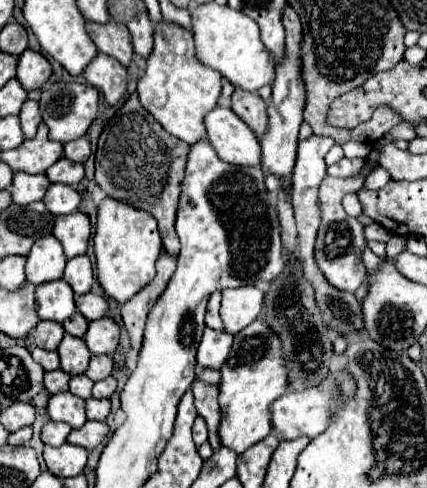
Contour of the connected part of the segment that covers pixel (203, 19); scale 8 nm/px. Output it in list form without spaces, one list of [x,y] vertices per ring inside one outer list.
[[[211,1],[197,5],[191,11],[191,23],[195,37],[195,57],[199,63],[217,69],[221,77],[243,91],[257,91],[259,87],[273,83],[275,69],[271,63],[271,55],[267,55],[265,47],[261,45],[259,25],[247,15],[231,9],[229,5],[221,7]]]

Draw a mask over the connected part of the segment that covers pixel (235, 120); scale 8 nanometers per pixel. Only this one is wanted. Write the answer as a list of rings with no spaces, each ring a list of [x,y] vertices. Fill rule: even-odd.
[[[229,107],[211,109],[205,115],[205,129],[219,159],[233,165],[261,163],[261,145],[255,133]]]

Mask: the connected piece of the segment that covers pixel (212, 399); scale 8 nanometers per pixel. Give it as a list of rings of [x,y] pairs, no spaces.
[[[199,379],[193,381],[191,391],[195,395],[197,413],[203,415],[205,421],[207,421],[207,427],[209,427],[209,443],[217,451],[221,447],[219,437],[217,437],[217,427],[219,427],[219,419],[221,419],[221,411],[219,411],[219,403],[217,403],[217,393],[219,391],[217,391],[215,385],[203,383]]]

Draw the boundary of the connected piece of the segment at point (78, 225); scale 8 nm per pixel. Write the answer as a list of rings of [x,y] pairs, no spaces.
[[[69,213],[55,217],[53,235],[61,241],[65,255],[71,259],[75,255],[83,255],[87,251],[89,235],[91,235],[91,223],[85,213]]]

